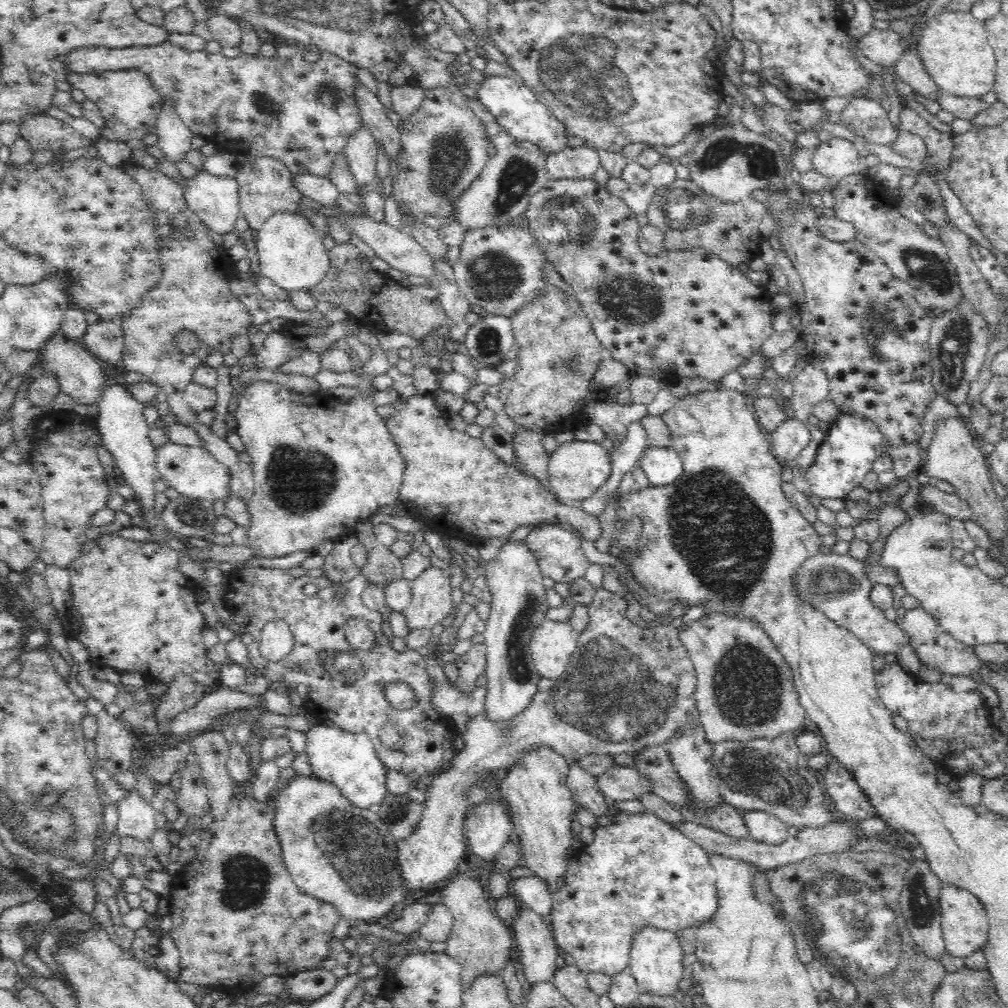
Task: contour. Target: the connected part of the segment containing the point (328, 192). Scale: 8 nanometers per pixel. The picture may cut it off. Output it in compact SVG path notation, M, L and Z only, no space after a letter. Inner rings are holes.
M302 172L302 174L292 173L292 183L303 197L319 202L324 207L329 204L336 205L339 201L341 193L328 177L316 176L306 172Z

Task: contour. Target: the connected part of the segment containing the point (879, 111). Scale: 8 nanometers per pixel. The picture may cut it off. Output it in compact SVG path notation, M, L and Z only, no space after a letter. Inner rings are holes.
M864 96L851 98L852 100L850 100L839 114L842 124L854 131L857 136L863 138L864 144L891 145L898 138L898 128L895 128L894 124L890 122L888 112L880 105L880 102Z

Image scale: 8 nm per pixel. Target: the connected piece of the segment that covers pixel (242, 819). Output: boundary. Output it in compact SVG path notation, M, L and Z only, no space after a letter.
M238 787L233 792L230 804L226 806L226 811L219 818L212 820L208 830L203 832L200 838L201 842L198 845L197 854L194 862L192 862L192 866L185 866L184 872L182 872L182 893L173 890L169 896L170 916L173 926L168 936L174 940L181 957L180 974L176 978L178 982L183 981L201 984L206 987L216 987L220 990L219 994L226 989L226 993L235 998L240 992L250 991L256 984L264 980L266 976L278 974L281 977L287 977L302 971L322 969L322 963L325 961L325 958L335 956L330 954L330 940L333 937L334 926L338 924L338 920L342 919L342 912L338 911L338 907L330 905L330 902L322 902L312 895L303 894L293 882L286 866L284 866L282 849L274 830L274 801L269 803L258 802L250 791Z

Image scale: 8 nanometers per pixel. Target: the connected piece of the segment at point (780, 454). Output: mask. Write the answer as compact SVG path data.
M787 419L770 434L773 456L780 464L797 461L812 440L808 426L795 419Z

